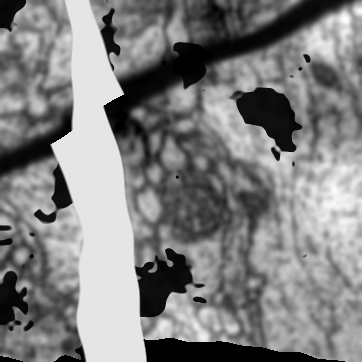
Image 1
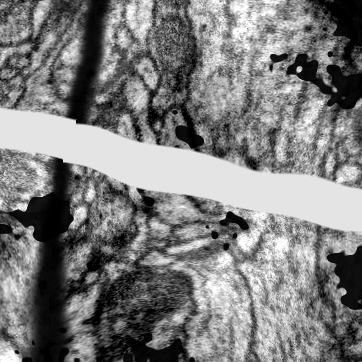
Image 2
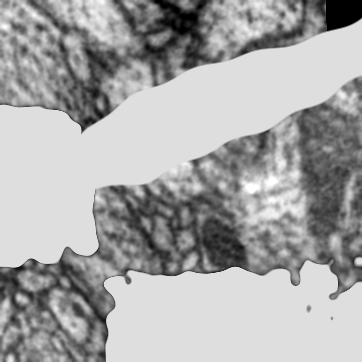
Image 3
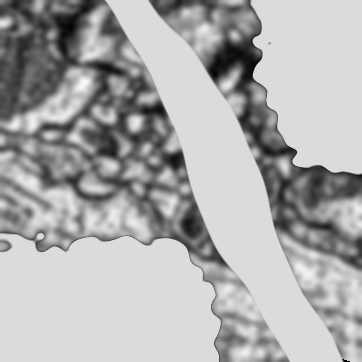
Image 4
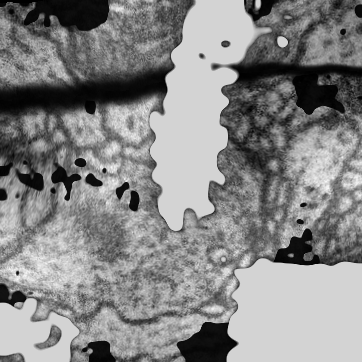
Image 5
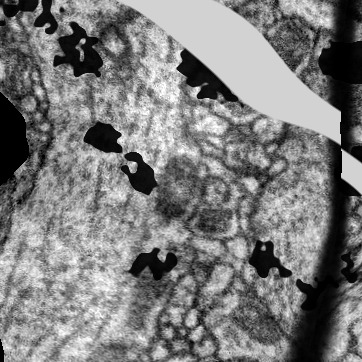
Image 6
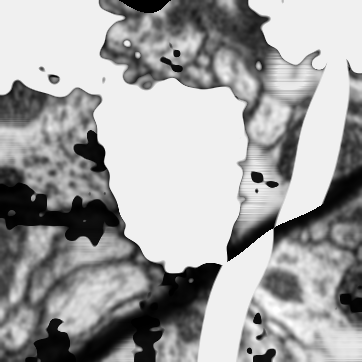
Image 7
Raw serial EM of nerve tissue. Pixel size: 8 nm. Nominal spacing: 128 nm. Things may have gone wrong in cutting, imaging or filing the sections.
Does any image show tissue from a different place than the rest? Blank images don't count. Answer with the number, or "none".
7

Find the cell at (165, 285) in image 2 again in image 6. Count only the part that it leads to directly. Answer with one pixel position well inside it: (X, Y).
(244, 328)

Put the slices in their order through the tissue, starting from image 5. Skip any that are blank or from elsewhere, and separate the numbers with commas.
5, 3, 6, 4, 1, 2

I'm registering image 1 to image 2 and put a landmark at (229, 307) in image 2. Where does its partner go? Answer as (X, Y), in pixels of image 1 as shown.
(258, 220)

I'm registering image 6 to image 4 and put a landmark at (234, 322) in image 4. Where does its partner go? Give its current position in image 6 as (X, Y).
(104, 257)

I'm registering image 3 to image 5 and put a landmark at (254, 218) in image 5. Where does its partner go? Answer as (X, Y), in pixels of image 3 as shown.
(91, 281)

